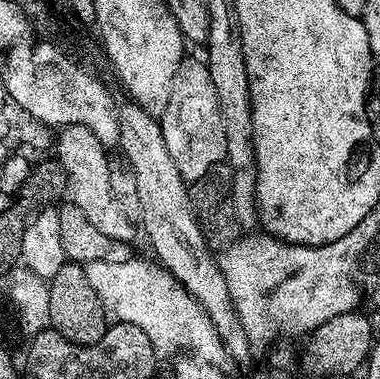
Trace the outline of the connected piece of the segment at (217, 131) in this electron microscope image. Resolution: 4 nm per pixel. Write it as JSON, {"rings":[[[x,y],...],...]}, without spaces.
{"rings":[[[184,57],[181,65],[177,65],[177,73],[173,73],[173,89],[169,89],[169,105],[165,105],[159,119],[159,128],[165,137],[165,149],[169,149],[173,165],[177,165],[177,173],[181,173],[181,177],[188,184],[196,183],[201,177],[205,177],[205,173],[209,173],[209,169],[226,160],[225,125],[221,125],[221,105],[217,105],[213,77],[209,77],[209,69],[202,58]]]}

